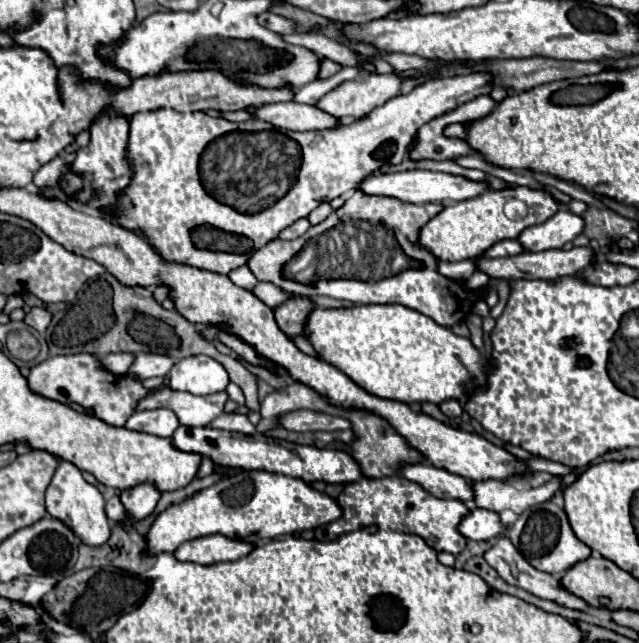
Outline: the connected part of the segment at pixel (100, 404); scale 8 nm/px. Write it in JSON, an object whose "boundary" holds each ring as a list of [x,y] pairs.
{"boundary":[[[73,354],[73,356],[53,356],[45,362],[31,368],[27,376],[29,388],[49,400],[69,404],[77,402],[85,408],[93,408],[95,416],[111,426],[125,426],[127,418],[135,412],[137,402],[149,392],[143,388],[139,380],[131,380],[127,376],[113,376],[103,370],[95,356],[91,354]]]}

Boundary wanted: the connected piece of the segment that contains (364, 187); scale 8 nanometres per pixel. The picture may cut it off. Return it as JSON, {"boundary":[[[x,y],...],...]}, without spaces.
{"boundary":[[[407,170],[407,172],[395,172],[395,174],[373,174],[367,180],[359,184],[359,190],[367,196],[391,196],[405,204],[427,204],[427,202],[461,202],[469,198],[477,198],[487,190],[485,182],[473,182],[463,176],[451,176],[443,172],[431,172],[431,170]]]}

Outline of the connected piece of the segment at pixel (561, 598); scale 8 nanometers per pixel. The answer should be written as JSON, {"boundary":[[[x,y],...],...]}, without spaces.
{"boundary":[[[499,536],[497,542],[485,552],[483,558],[487,560],[487,564],[491,568],[497,570],[497,574],[505,582],[519,586],[519,588],[531,592],[533,596],[553,600],[553,602],[567,606],[567,608],[573,608],[573,610],[585,610],[587,608],[587,604],[581,598],[569,594],[561,586],[561,582],[555,580],[551,574],[545,574],[545,572],[533,568],[517,552],[517,548],[511,544],[511,540],[505,536]]]}

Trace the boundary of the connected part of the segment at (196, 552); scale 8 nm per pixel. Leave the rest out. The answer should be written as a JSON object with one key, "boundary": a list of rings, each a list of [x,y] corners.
{"boundary":[[[223,534],[215,536],[203,536],[189,542],[183,542],[175,556],[183,562],[195,562],[195,564],[215,564],[215,562],[229,562],[239,560],[245,554],[251,552],[251,544],[245,540],[231,540]]]}

